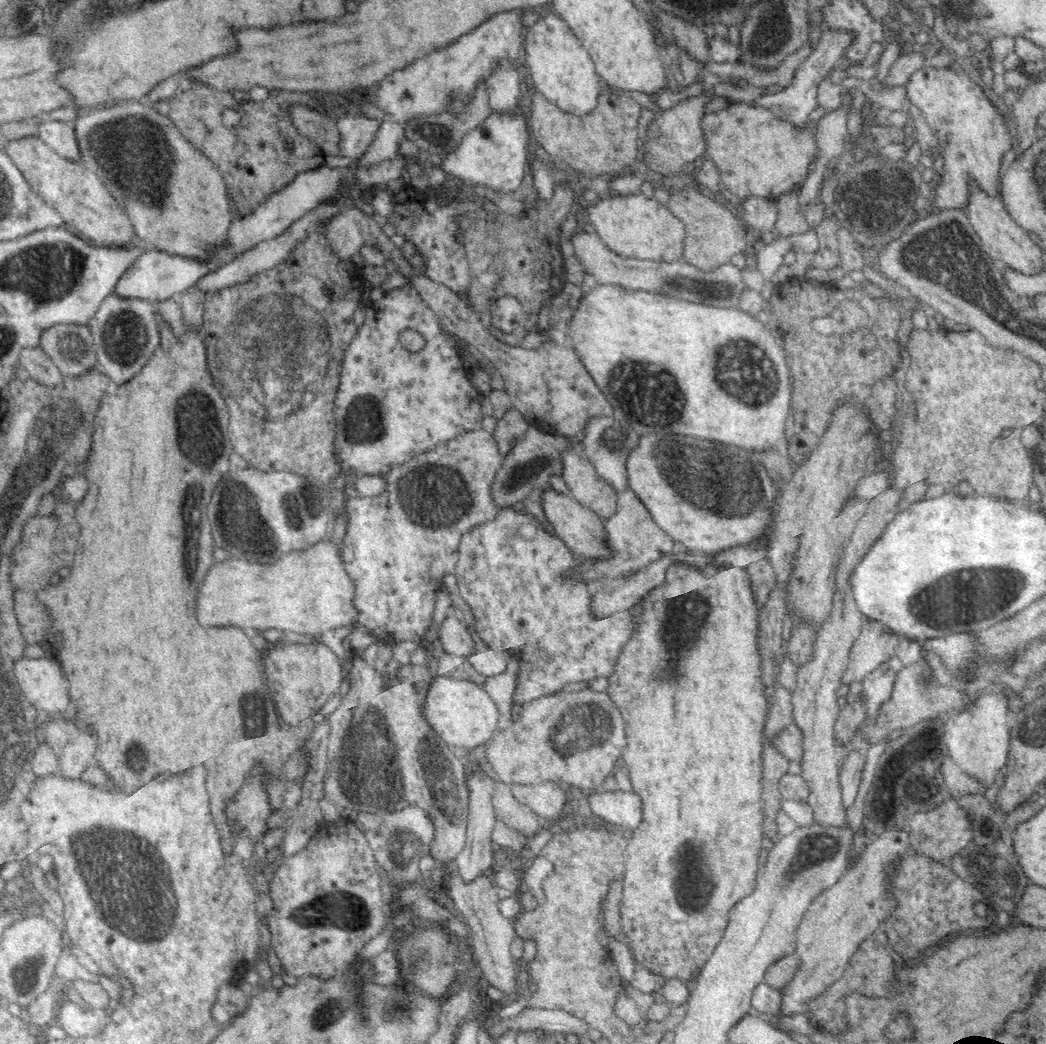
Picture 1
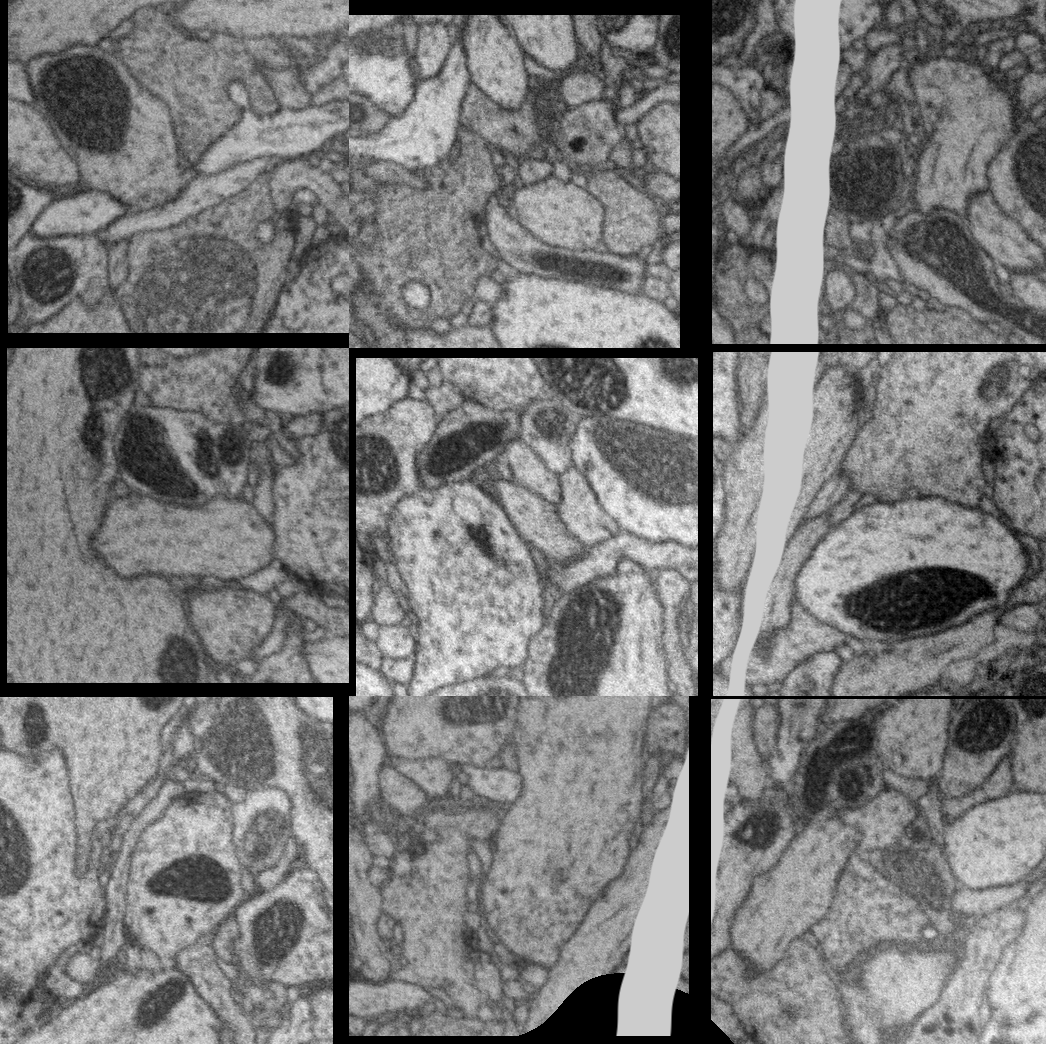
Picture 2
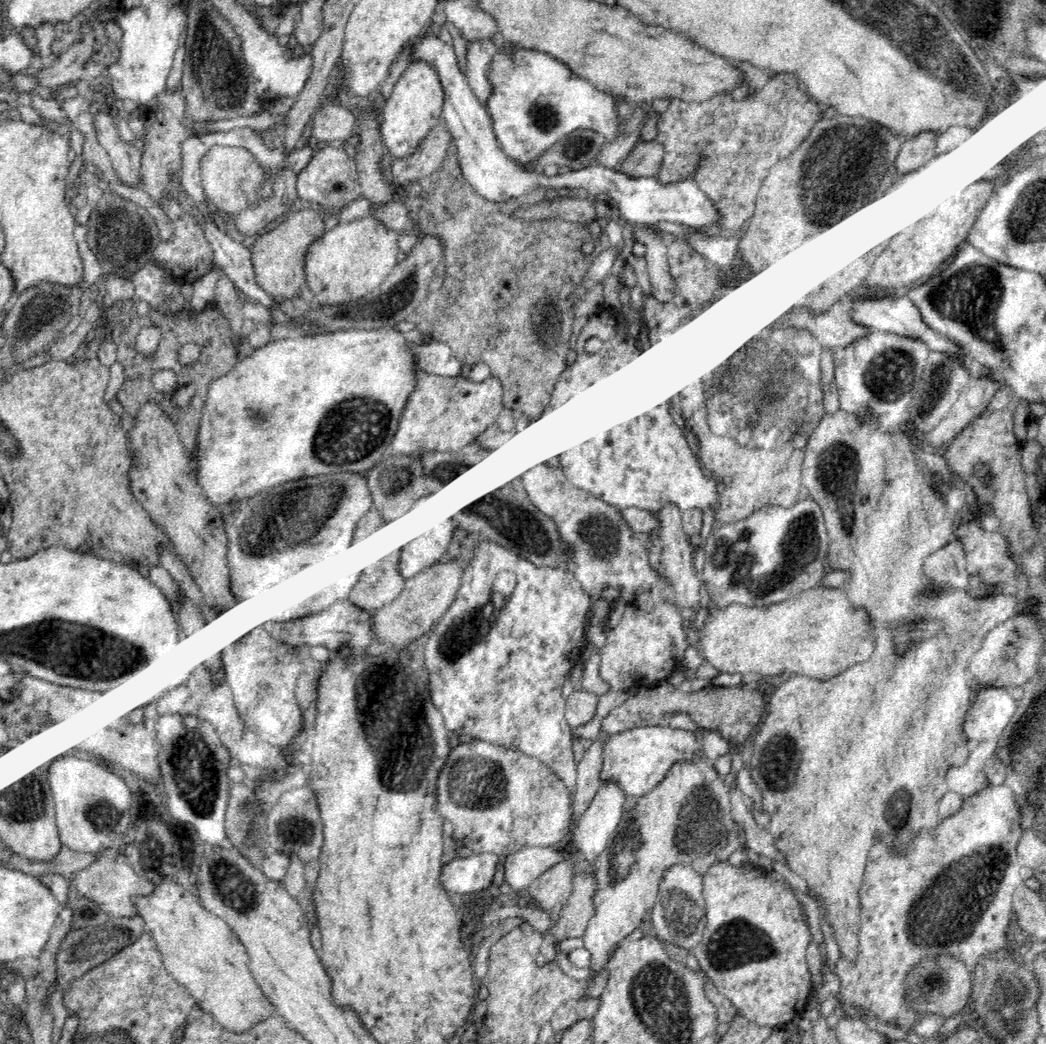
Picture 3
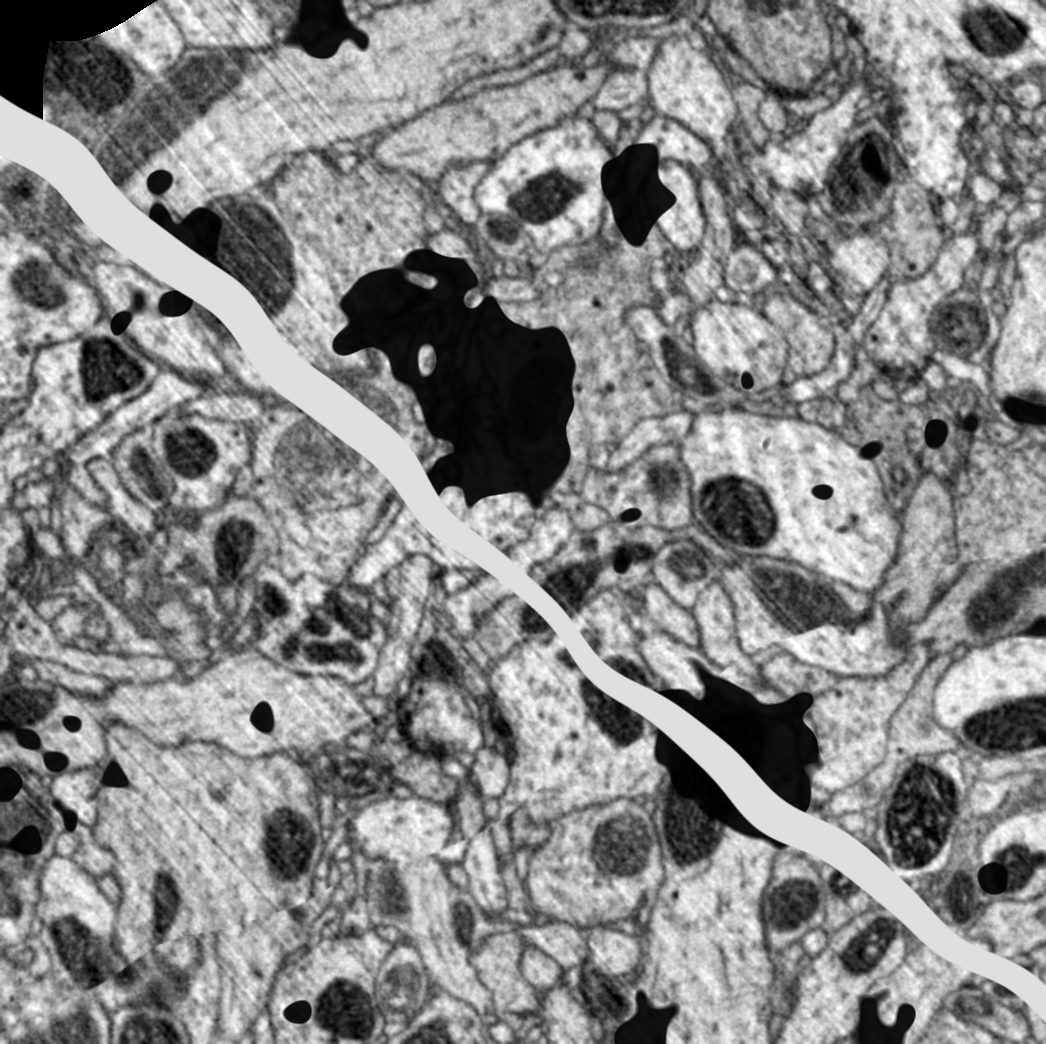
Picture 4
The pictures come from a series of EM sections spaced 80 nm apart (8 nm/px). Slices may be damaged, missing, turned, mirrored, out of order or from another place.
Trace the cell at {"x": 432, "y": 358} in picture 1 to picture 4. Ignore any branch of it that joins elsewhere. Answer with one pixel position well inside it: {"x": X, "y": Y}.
{"x": 489, "y": 507}

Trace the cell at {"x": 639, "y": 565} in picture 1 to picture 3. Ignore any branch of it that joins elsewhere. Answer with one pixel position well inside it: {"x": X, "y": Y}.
{"x": 380, "y": 581}

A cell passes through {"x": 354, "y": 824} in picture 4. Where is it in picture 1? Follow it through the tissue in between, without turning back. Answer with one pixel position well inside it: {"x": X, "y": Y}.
{"x": 463, "y": 713}

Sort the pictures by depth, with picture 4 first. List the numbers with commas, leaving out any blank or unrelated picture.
4, 3, 2, 1

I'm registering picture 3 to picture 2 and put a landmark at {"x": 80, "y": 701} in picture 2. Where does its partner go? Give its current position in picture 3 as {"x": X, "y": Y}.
{"x": 851, "y": 775}

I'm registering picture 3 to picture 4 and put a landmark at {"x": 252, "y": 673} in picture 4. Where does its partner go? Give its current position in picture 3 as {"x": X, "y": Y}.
{"x": 825, "y": 600}

